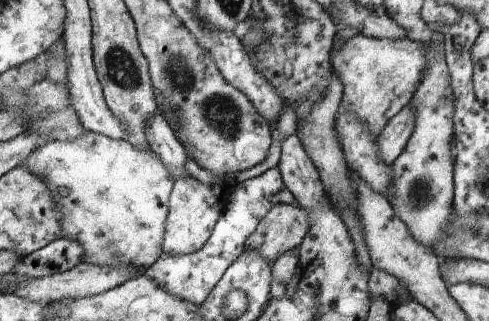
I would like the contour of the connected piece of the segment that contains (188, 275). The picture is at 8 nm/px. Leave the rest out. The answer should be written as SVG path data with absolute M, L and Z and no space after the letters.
M278 166L271 167L257 177L235 184L229 193L228 207L223 217L216 223L211 237L199 251L175 256L162 255L159 259L143 271L149 279L155 279L161 287L197 305L202 304L215 284L223 277L225 270L241 254L245 241L256 230L261 219L276 204L292 204L298 201L285 187Z

